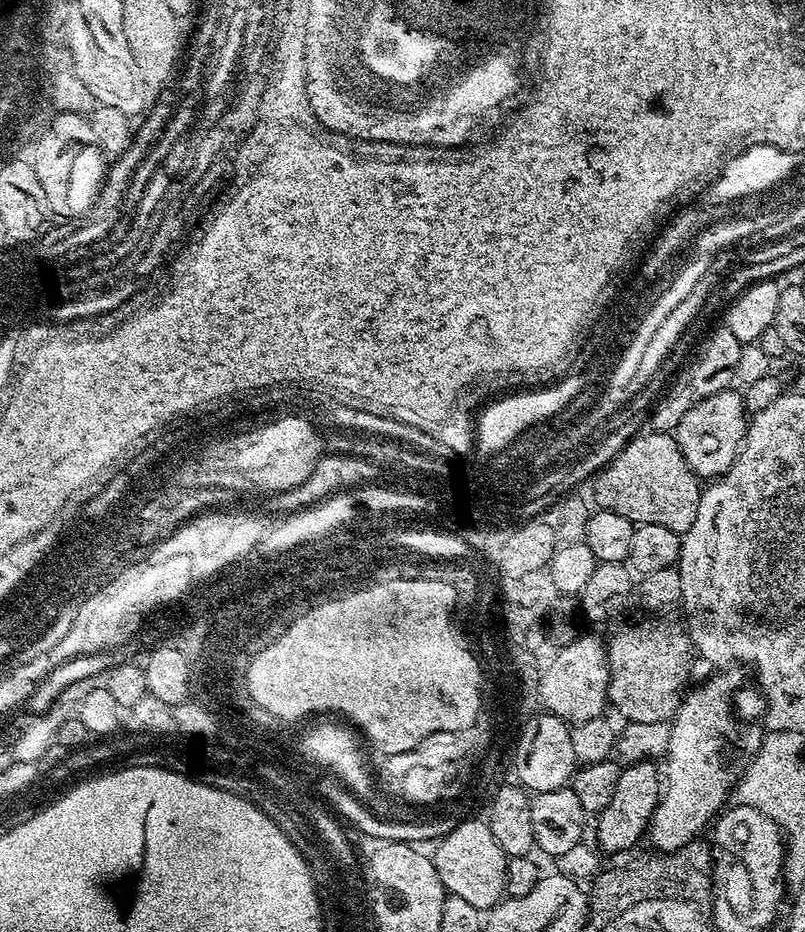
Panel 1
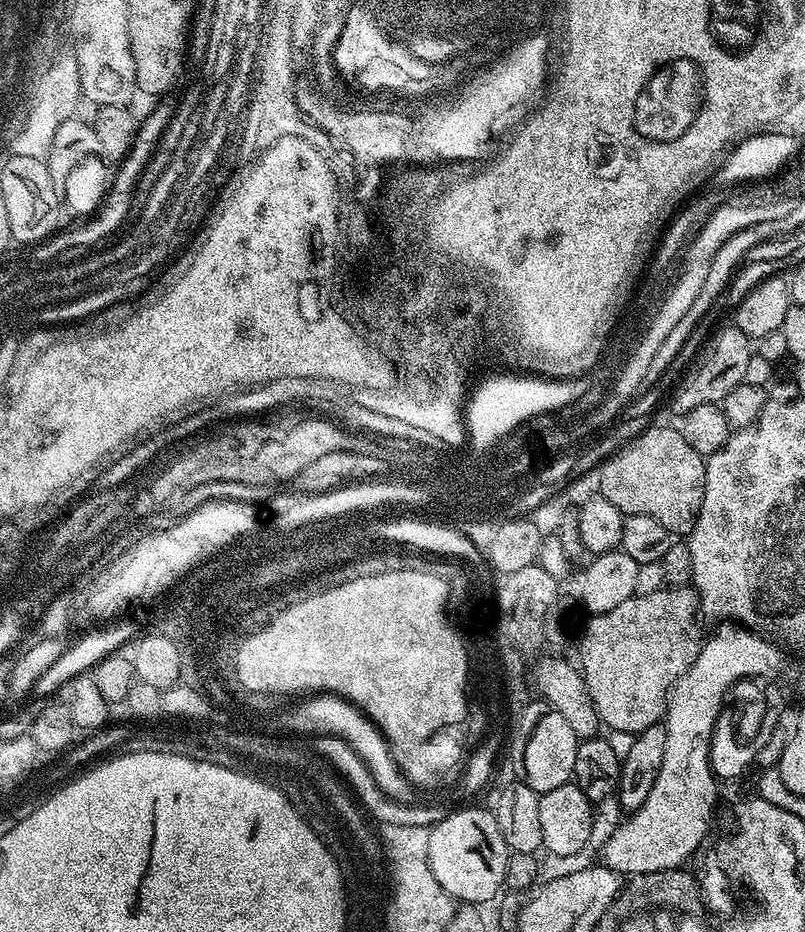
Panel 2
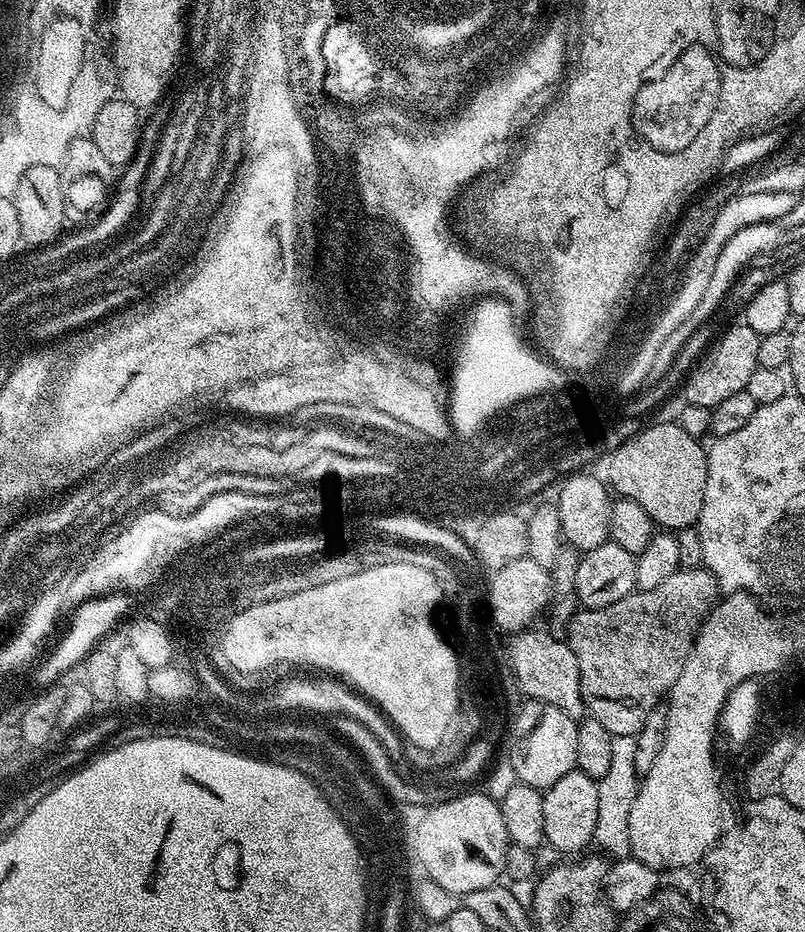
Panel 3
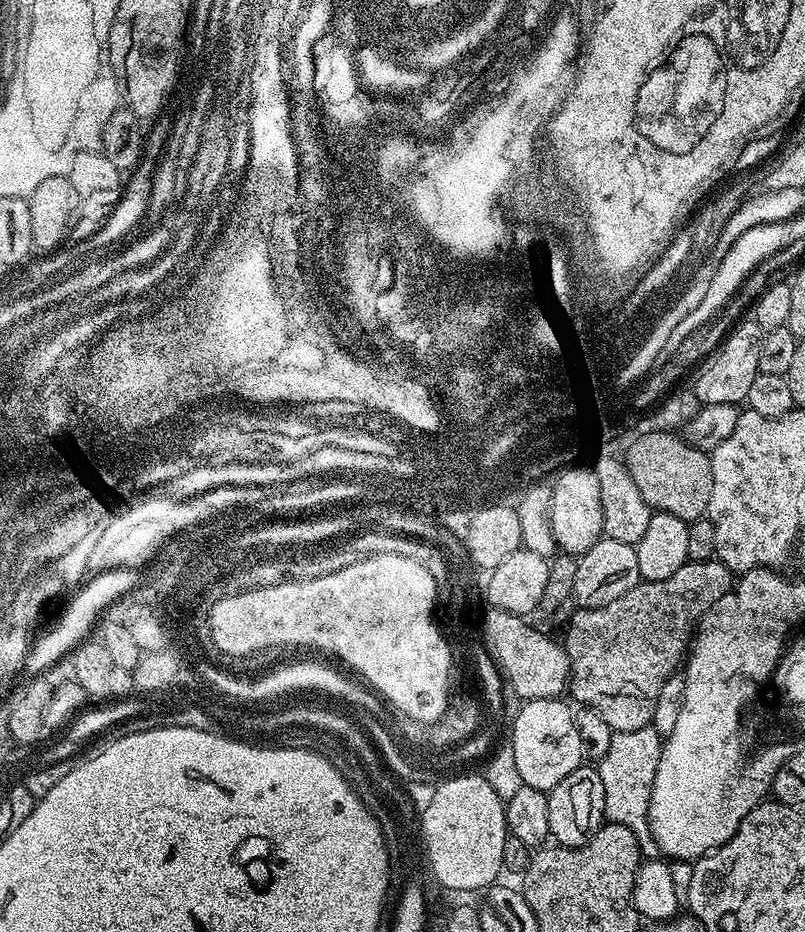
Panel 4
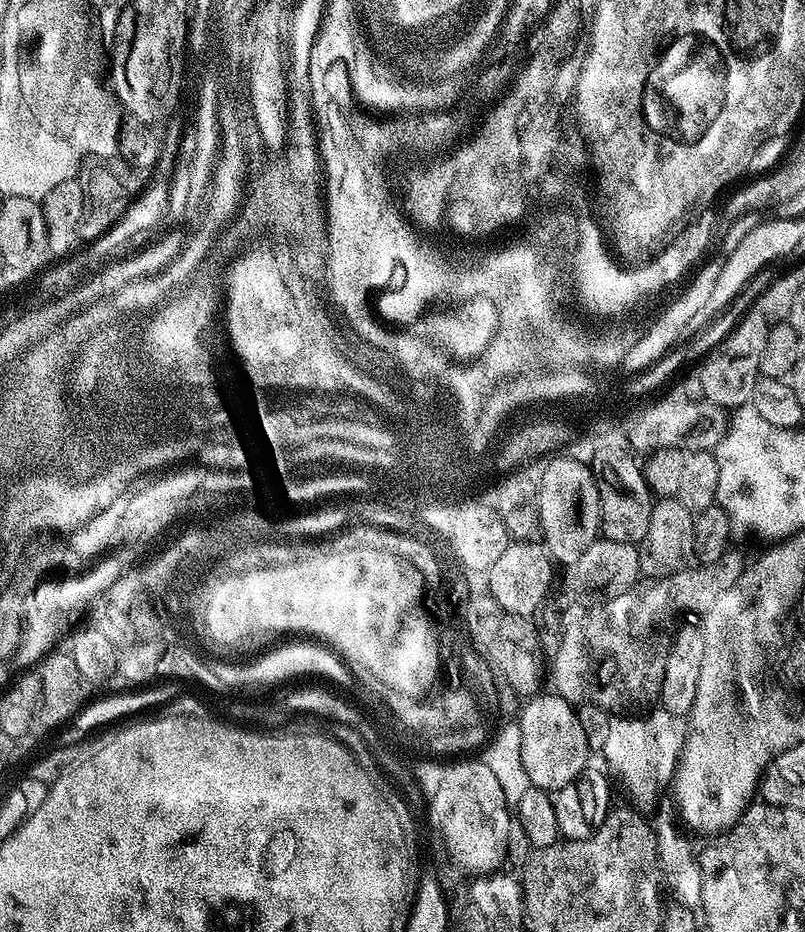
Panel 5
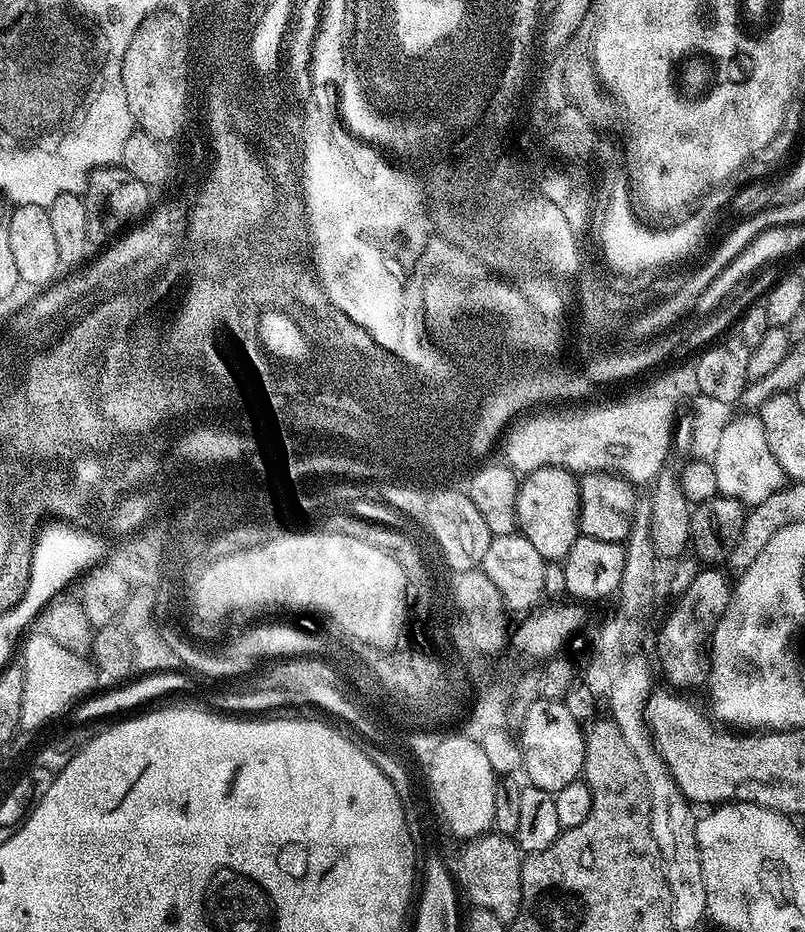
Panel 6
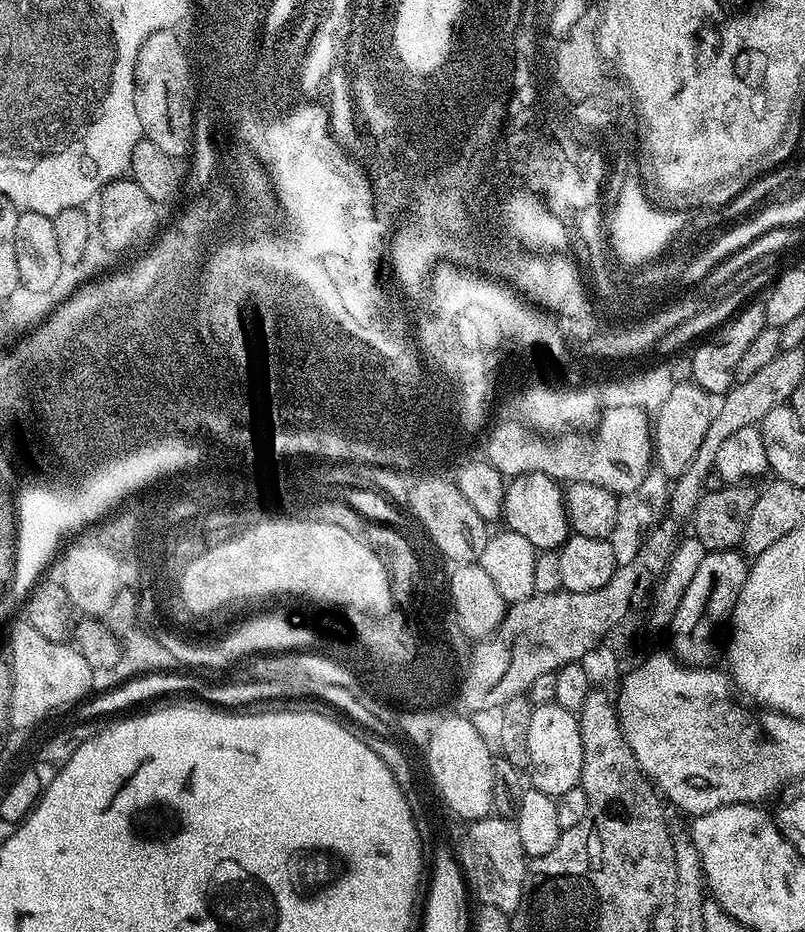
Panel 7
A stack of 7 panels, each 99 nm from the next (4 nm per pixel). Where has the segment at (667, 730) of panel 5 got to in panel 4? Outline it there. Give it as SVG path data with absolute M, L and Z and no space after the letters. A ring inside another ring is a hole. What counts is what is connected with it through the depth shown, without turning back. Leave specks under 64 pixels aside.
M651 726L613 732L609 749L596 768L602 780L605 819L609 823L633 829L639 837L647 833L649 798L652 796L654 774L657 772L662 748L661 735Z

